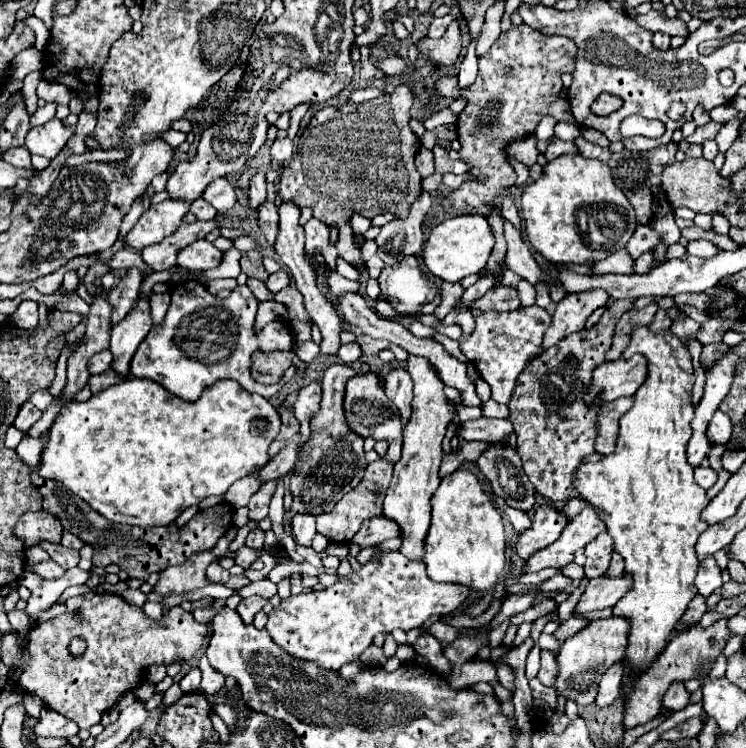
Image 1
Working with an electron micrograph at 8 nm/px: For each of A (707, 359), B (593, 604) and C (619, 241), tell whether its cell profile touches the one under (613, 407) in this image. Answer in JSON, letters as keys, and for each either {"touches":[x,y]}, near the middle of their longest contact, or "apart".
{"A":"apart","B":"apart","C":"apart"}

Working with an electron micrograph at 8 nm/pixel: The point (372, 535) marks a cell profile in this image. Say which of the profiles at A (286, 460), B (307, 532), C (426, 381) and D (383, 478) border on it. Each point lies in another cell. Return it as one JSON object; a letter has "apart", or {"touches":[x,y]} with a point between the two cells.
{"A":"apart","B":"apart","C":{"touches":[393,521]},"D":{"touches":[362,523]}}

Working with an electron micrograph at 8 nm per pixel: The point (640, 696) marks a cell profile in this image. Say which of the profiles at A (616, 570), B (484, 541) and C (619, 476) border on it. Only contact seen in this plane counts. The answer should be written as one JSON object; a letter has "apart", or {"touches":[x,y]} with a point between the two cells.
{"A":"apart","B":"apart","C":{"touches":[649,667]}}

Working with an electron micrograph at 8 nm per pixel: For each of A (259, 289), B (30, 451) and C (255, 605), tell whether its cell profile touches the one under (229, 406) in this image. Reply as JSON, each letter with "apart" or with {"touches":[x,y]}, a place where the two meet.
{"A":"apart","B":{"touches":[40,457]},"C":"apart"}

